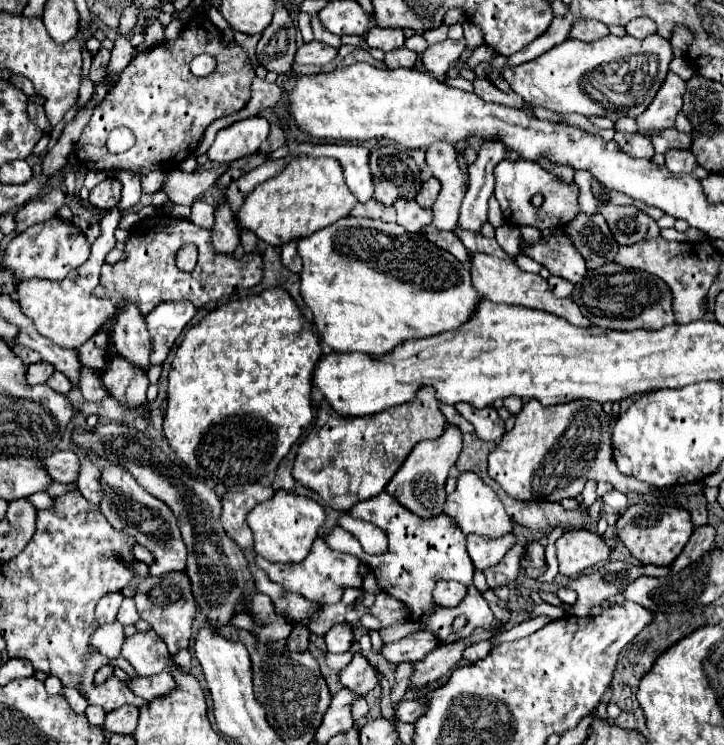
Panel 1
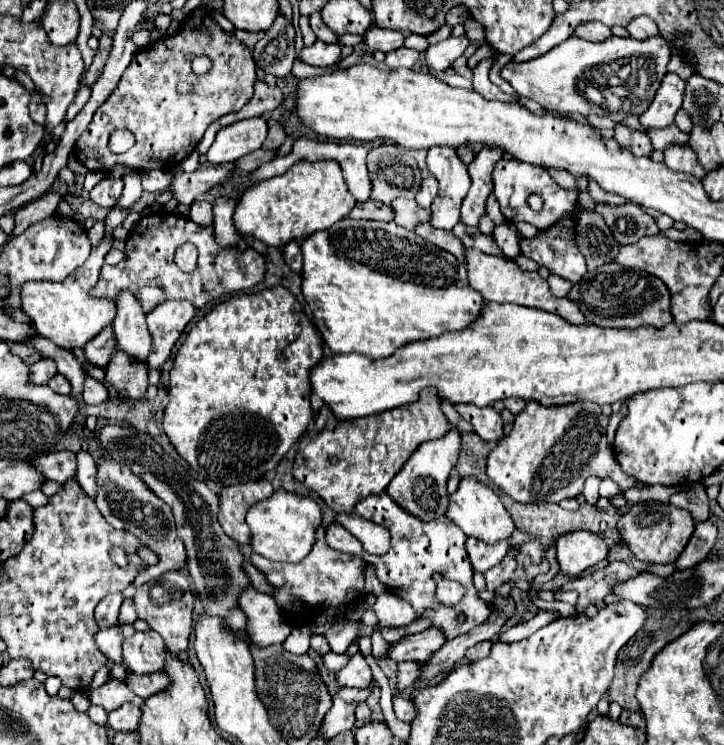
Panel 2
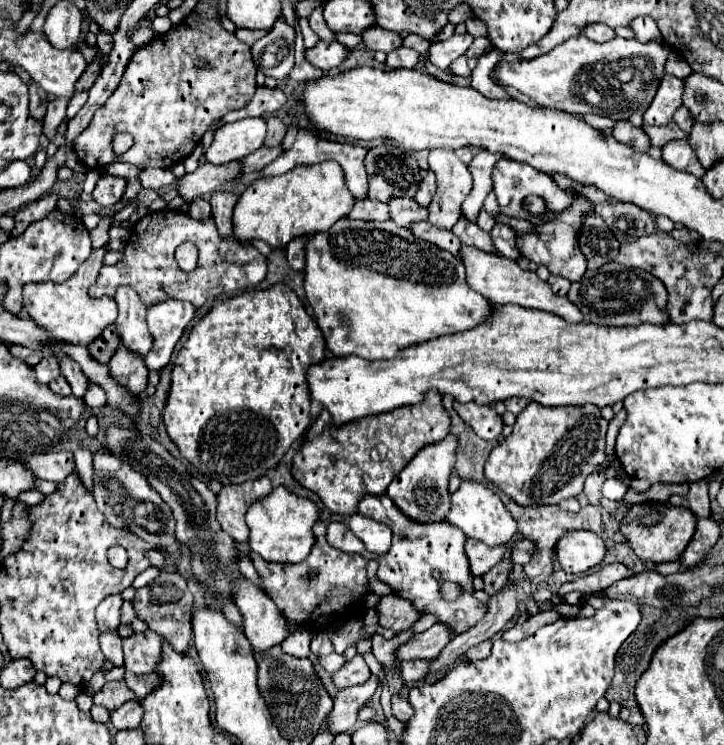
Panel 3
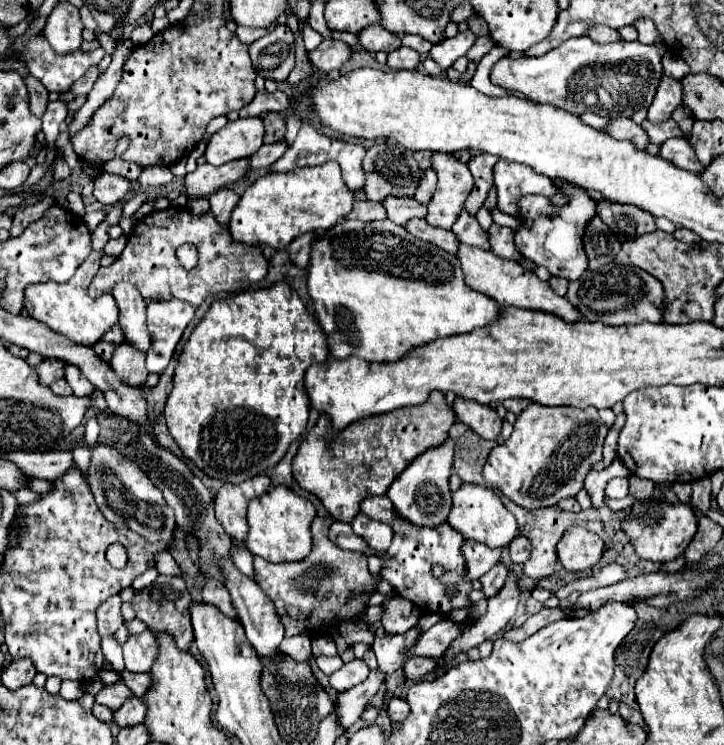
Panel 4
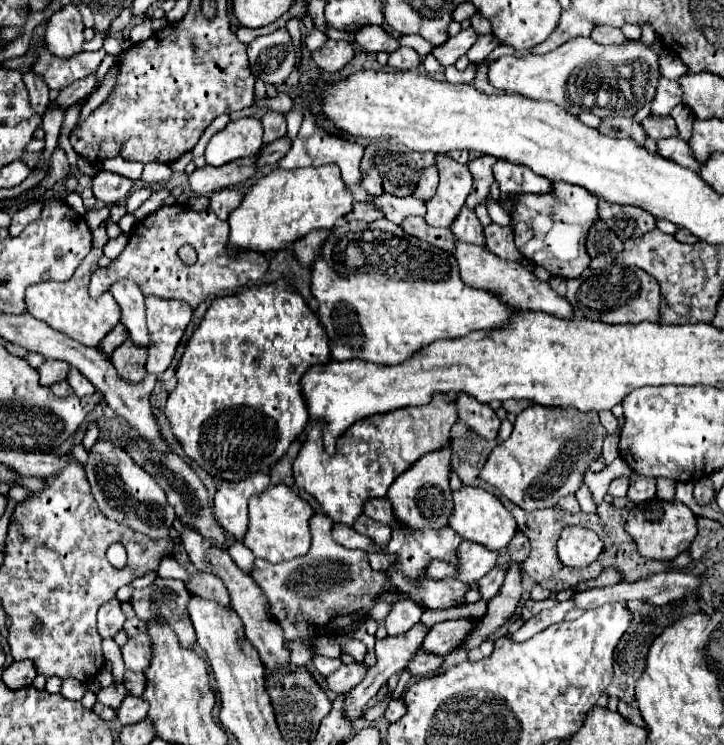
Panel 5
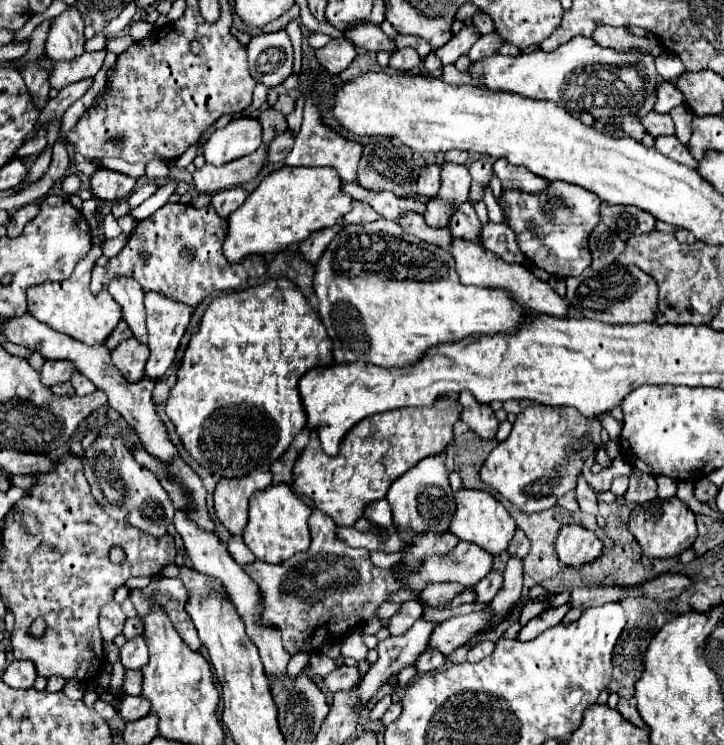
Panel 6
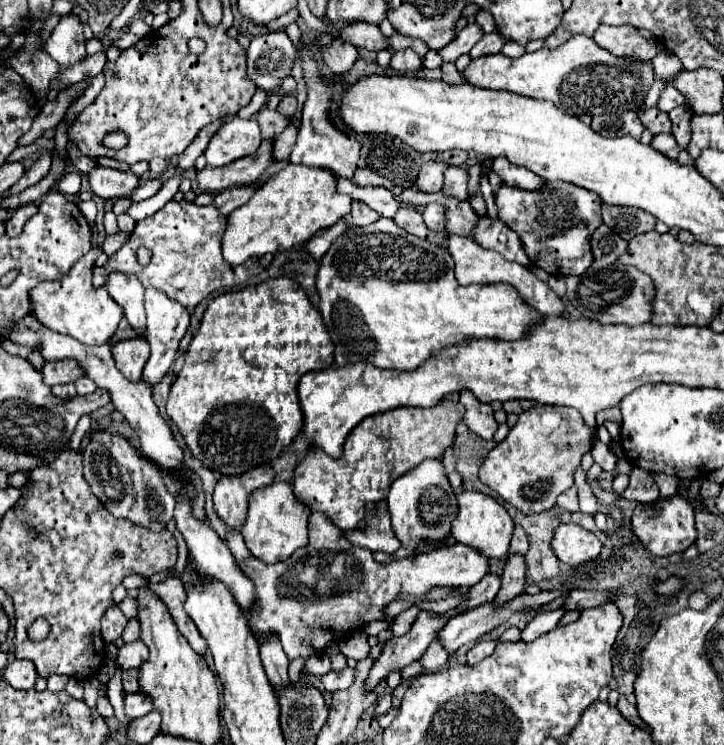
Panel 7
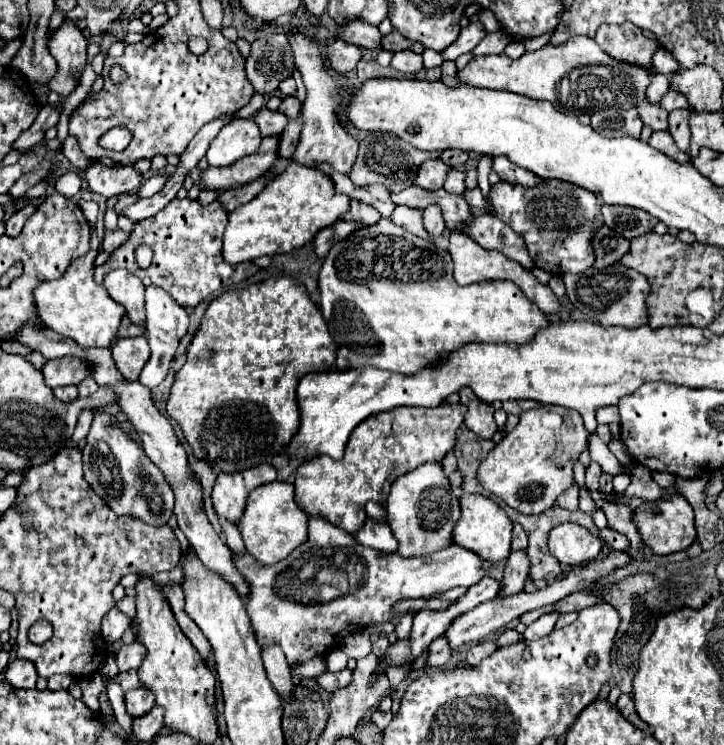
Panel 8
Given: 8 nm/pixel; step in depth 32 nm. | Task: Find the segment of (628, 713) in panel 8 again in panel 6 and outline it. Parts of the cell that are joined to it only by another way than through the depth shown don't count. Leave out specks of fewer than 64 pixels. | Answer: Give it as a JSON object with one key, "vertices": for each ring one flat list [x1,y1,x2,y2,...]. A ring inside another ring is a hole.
{"vertices":[[620,700,620,702,618,702,618,712,620,712,628,722,632,722,632,724,636,724,636,726,646,726,644,720,640,718,636,706,632,706,628,700]]}

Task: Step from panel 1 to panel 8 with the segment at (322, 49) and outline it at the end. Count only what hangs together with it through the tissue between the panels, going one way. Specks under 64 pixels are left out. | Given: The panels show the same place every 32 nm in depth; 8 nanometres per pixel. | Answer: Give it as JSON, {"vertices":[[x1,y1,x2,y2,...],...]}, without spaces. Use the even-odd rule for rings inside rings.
{"vertices":[[334,40,332,44,326,46,326,58,332,70,336,70,338,74,346,74,362,58,362,48,356,48,342,40]]}

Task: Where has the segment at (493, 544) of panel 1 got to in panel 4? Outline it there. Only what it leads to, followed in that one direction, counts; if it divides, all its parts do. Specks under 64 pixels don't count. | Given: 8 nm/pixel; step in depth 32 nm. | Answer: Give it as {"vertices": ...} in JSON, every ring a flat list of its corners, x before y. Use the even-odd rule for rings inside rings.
{"vertices":[[466,540,462,552,466,558,466,570,470,580,482,578,494,564,500,562,500,556,502,556,502,548,492,550,486,544,480,544,474,540]]}

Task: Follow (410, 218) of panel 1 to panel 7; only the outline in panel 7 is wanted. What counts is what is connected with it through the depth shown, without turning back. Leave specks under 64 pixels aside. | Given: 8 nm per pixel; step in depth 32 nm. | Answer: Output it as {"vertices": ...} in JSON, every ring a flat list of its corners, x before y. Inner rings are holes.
{"vertices":[[338,178,338,190,342,194,348,194,352,200,362,200,364,204,374,208,384,218,396,216,396,212,400,208,410,208,410,210,418,210,418,212,424,210,422,206,418,208,414,204,404,204,404,202,394,200,394,194,390,190,386,190,386,188,360,188,354,182,344,180,344,178]]}

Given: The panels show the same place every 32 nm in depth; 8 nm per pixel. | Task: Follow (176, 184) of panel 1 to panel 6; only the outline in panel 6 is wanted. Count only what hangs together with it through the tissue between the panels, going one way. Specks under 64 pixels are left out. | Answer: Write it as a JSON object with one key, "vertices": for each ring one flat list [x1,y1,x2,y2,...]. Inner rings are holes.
{"vertices":[[262,144,254,154,244,156,240,160,232,160,232,164,224,164,220,168,216,166,202,166,192,174,192,186,200,194,214,194,226,188,234,188,240,184,246,184,248,180,256,178,256,174,264,166,264,148]]}

